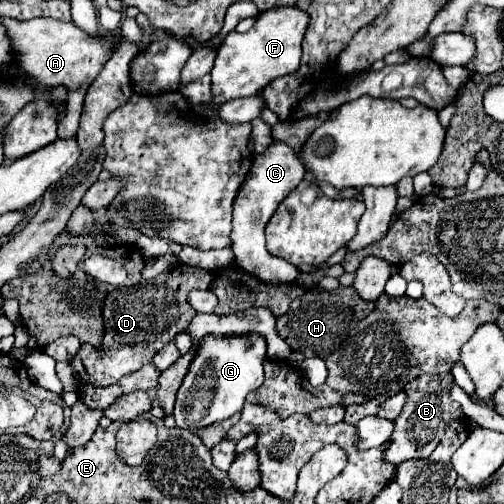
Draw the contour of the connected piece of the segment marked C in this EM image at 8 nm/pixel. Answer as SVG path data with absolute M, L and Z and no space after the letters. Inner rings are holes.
M274 141L264 153L254 157L244 183L238 189L238 195L234 201L234 211L232 211L232 233L230 233L234 261L238 263L238 267L242 267L244 271L250 271L250 275L262 279L264 283L270 283L270 285L290 283L300 273L288 261L274 257L274 255L270 255L270 251L266 251L264 227L266 227L266 221L274 215L278 203L284 199L284 195L290 193L304 179L304 173L306 173L306 169L298 161L296 153L288 145Z

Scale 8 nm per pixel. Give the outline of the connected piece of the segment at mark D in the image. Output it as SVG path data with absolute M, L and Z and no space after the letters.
M178 265L164 271L152 281L140 281L134 287L120 287L112 291L104 301L106 337L102 341L102 357L92 345L82 345L72 365L84 383L106 387L118 383L120 377L138 371L166 345L170 339L186 329L196 311L188 305L188 293L194 289L208 289L210 273L198 267Z

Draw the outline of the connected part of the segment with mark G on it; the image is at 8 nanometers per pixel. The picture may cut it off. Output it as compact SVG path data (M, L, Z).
M242 333L242 335L204 335L198 341L198 347L194 351L194 359L190 363L190 369L176 393L176 405L174 405L174 419L180 429L196 431L200 427L212 425L216 421L224 421L236 413L240 413L244 399L250 391L258 389L264 381L264 361L268 359L266 353L266 339L260 333Z

